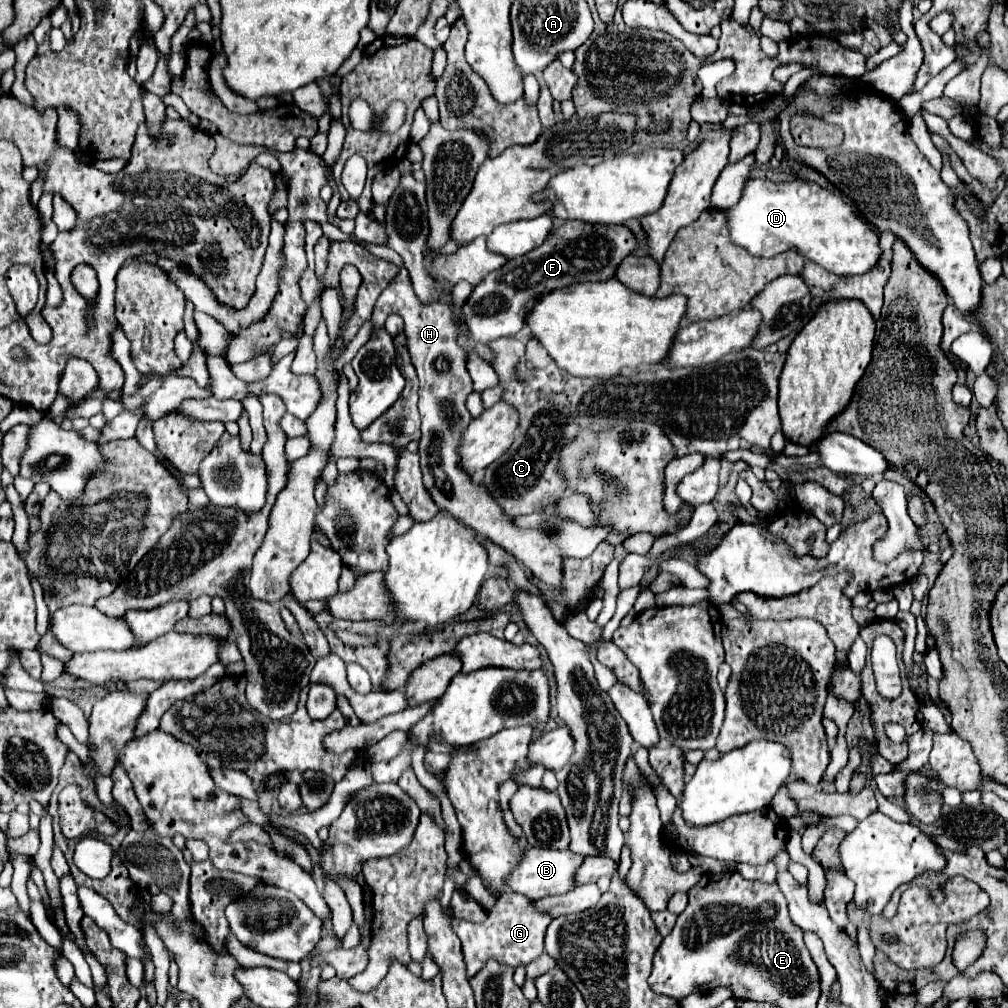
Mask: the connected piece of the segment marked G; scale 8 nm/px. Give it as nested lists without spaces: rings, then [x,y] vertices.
[[[504,892],[500,900],[496,902],[494,910],[488,914],[486,922],[482,924],[472,924],[472,922],[454,918],[452,930],[462,942],[468,976],[474,976],[478,970],[482,970],[488,958],[496,958],[498,962],[508,964],[512,968],[516,968],[518,964],[528,964],[534,958],[538,958],[544,952],[544,932],[550,920],[552,918],[548,918],[548,914],[538,914],[532,908],[530,898],[516,892]]]

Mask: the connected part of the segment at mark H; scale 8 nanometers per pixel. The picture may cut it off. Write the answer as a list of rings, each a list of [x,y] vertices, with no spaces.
[[[404,268],[390,282],[390,286],[380,294],[374,314],[372,314],[372,332],[384,328],[388,314],[398,314],[404,320],[404,334],[408,340],[408,350],[412,364],[420,378],[420,416],[422,416],[422,438],[420,438],[420,466],[424,474],[424,484],[430,490],[434,502],[448,510],[462,524],[484,534],[494,544],[502,546],[506,552],[512,552],[514,558],[524,564],[526,570],[532,570],[544,584],[558,586],[562,580],[562,556],[586,558],[596,546],[606,540],[610,526],[602,524],[596,528],[582,528],[578,522],[562,522],[558,532],[548,534],[546,528],[524,530],[510,522],[512,518],[504,514],[498,502],[492,498],[486,486],[474,484],[466,472],[458,468],[458,444],[462,432],[468,428],[472,416],[466,410],[466,398],[472,392],[472,378],[466,370],[466,352],[458,346],[458,334],[468,332],[466,326],[454,324],[454,314],[450,302],[424,304],[414,294],[410,276]]]

